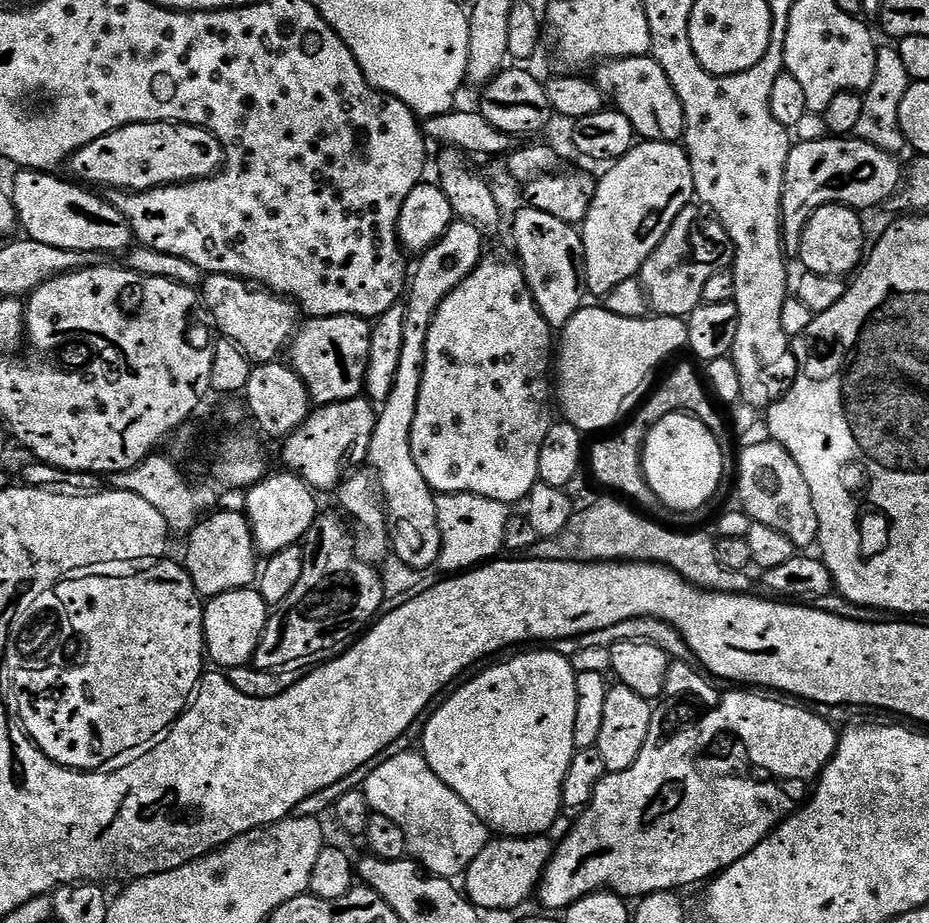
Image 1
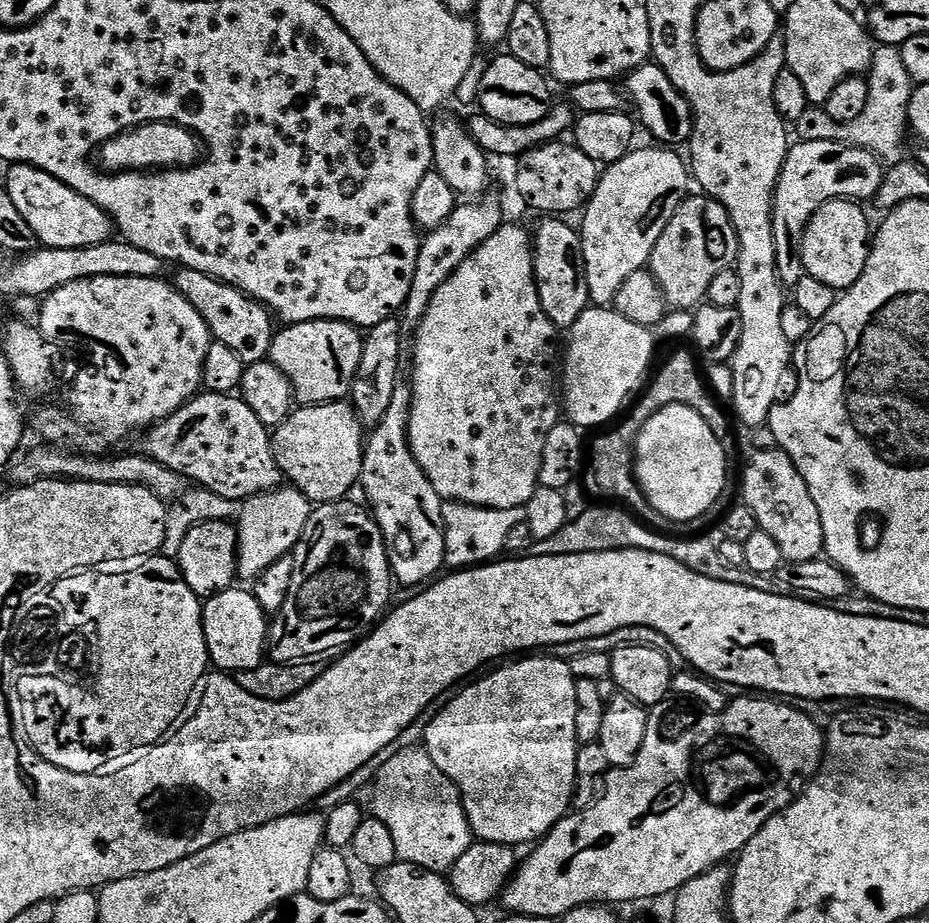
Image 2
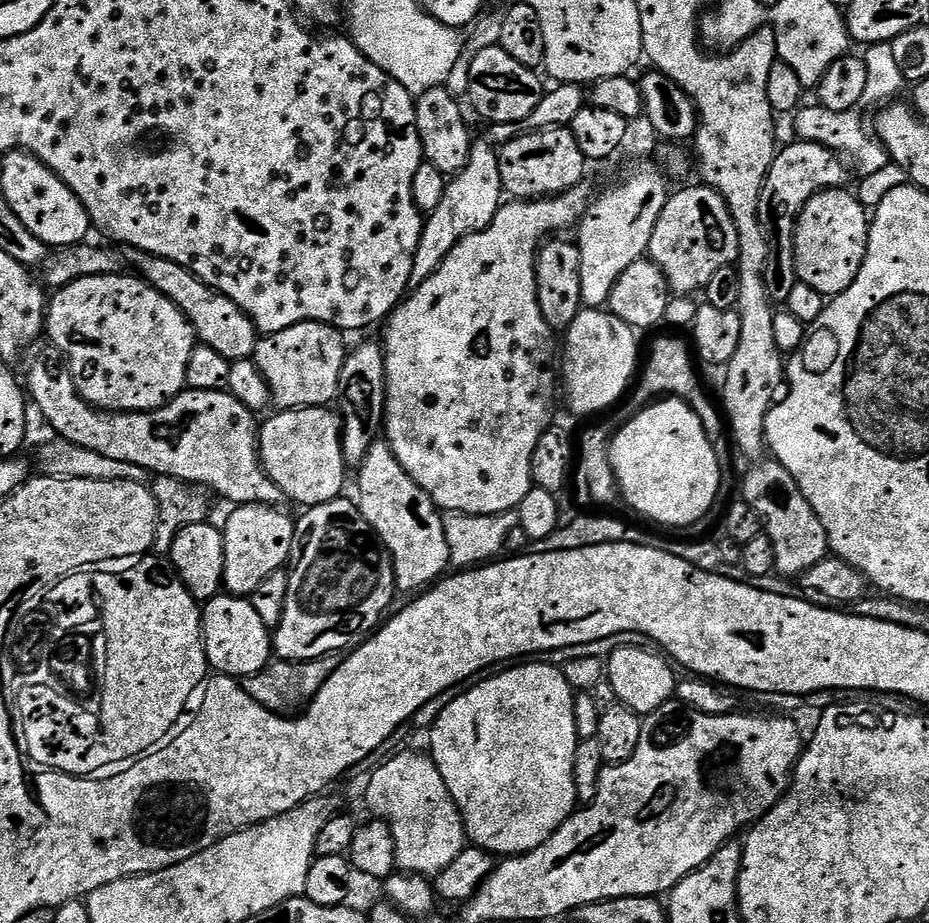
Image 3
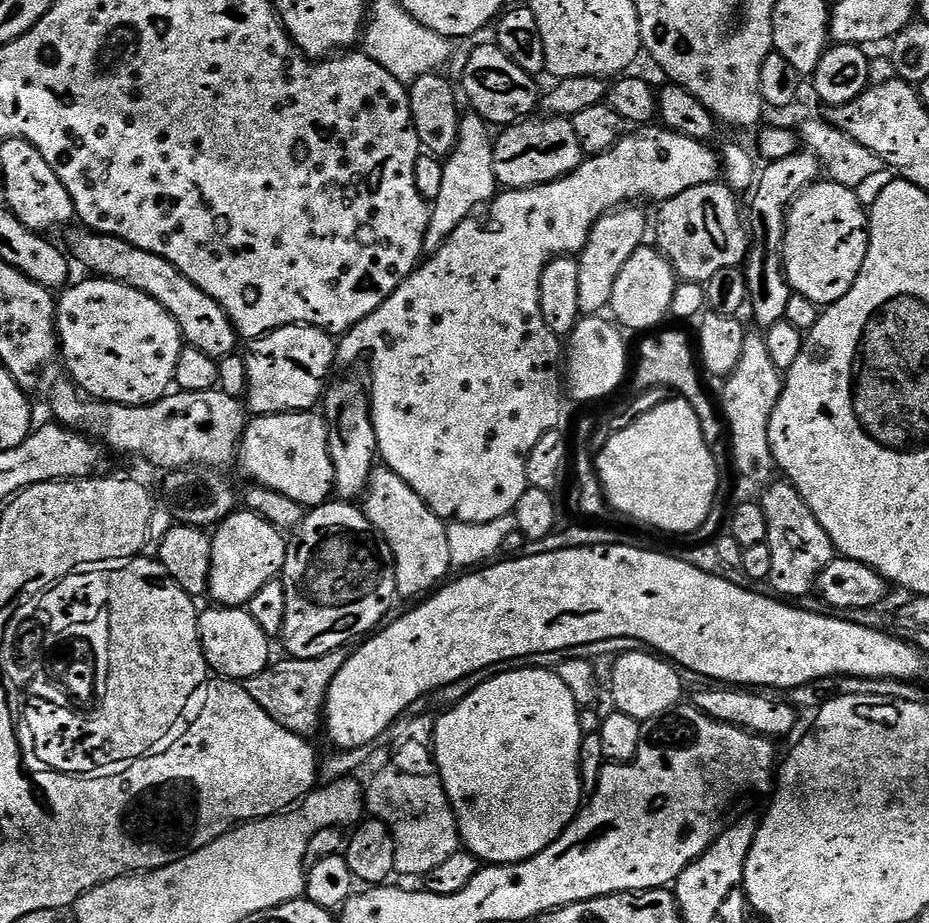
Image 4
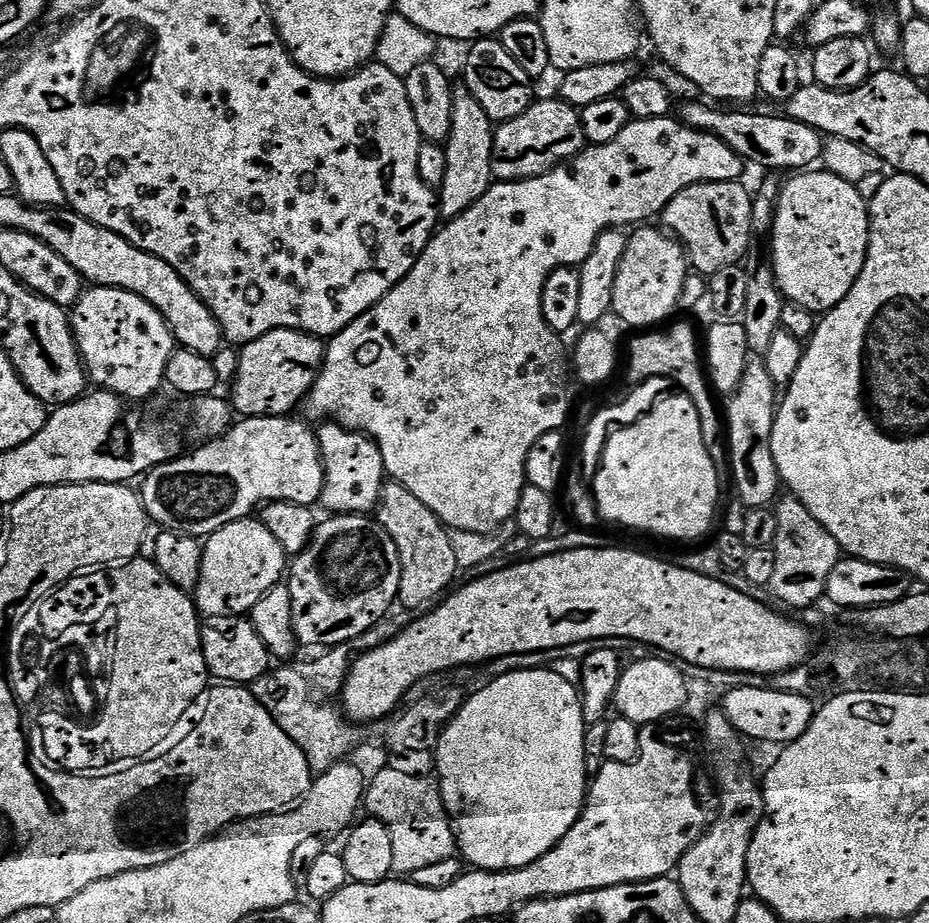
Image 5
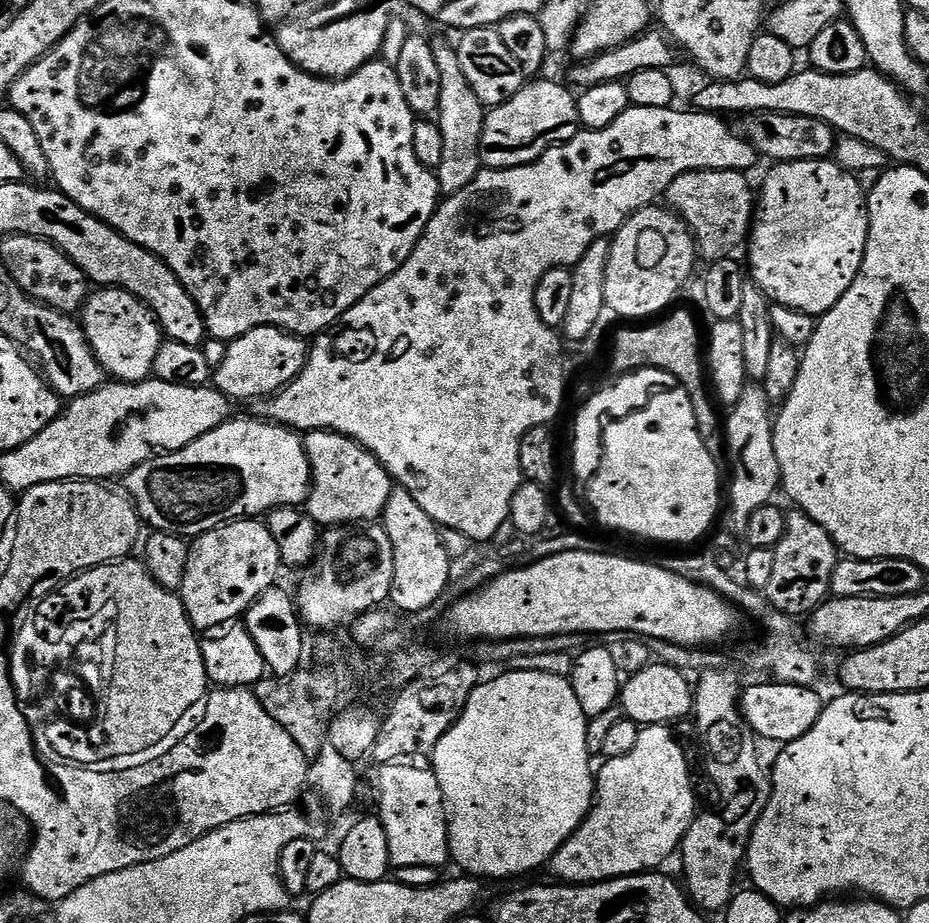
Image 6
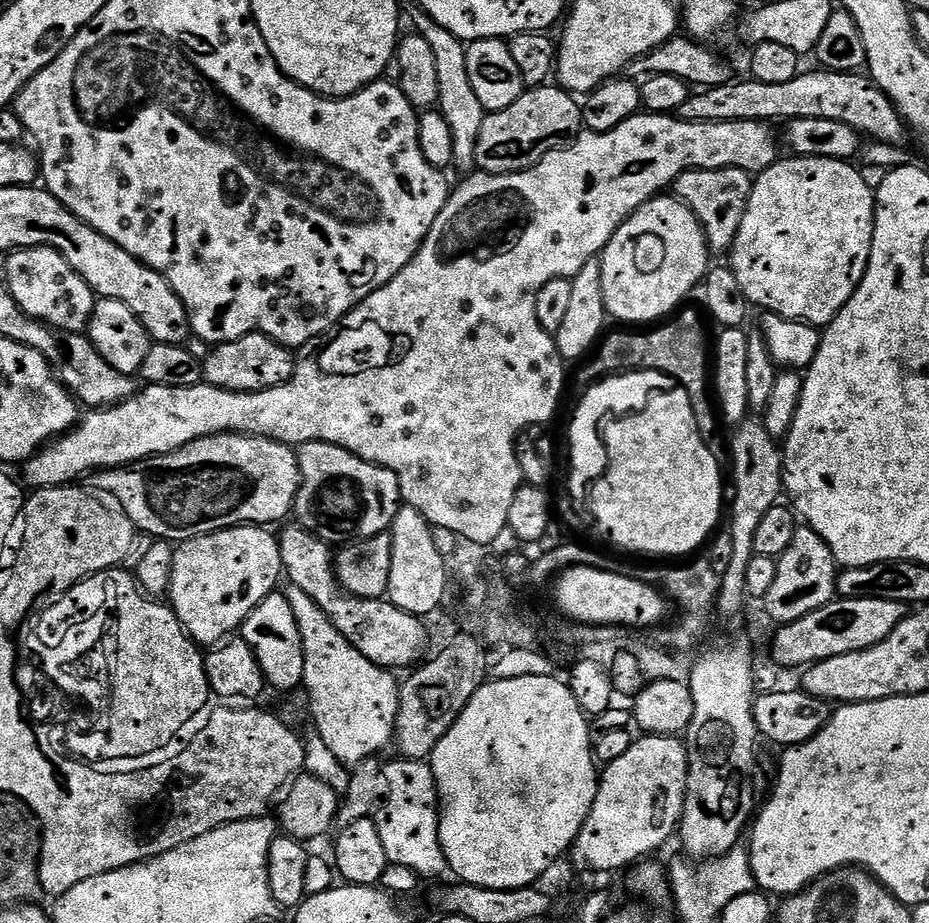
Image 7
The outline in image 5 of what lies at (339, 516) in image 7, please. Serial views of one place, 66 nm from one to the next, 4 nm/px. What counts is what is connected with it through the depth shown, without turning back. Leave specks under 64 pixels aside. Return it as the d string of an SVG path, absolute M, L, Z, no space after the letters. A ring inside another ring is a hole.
M324 422L315 429L316 441L320 447L320 457L324 459L324 489L320 495L319 503L325 504L332 514L342 516L355 516L357 514L368 514L379 505L380 496L384 493L386 473L382 454L378 450L376 441L371 436L365 436L359 430L349 430L342 424L335 422Z

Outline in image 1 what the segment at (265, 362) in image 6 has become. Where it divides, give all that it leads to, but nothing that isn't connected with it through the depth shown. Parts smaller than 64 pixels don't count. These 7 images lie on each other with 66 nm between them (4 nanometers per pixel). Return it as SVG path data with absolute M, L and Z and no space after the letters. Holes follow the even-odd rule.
M322 316L307 321L309 324L297 331L290 344L290 367L300 376L311 403L316 406L337 404L343 400L355 400L364 392L364 379L370 362L372 324L362 316Z

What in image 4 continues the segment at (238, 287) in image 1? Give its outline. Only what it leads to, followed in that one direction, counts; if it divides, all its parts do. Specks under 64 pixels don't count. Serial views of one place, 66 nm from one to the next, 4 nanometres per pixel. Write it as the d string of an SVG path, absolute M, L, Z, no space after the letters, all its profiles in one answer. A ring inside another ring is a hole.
M83 231L70 233L68 244L72 247L71 255L76 255L92 271L89 273L105 280L129 284L132 288L142 290L142 294L157 300L178 322L185 341L191 347L202 350L202 354L210 354L210 358L217 362L237 351L238 333L226 310L217 300L210 298L210 294L194 286L194 282L190 282L186 274L182 274L173 264L166 262L166 258L135 248L130 242L117 236L102 236L99 232Z

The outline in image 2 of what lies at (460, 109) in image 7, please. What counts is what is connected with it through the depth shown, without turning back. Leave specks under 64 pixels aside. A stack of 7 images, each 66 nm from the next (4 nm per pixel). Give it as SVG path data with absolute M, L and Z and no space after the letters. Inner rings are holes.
M492 194L485 195L475 202L457 203L456 209L442 222L442 226L431 229L420 241L420 253L418 254L418 266L414 266L414 282L410 282L410 294L406 298L402 309L402 320L405 325L409 324L409 329L414 330L420 325L420 320L426 314L430 306L430 298L470 258L470 254L486 238L490 238L505 223L506 217L500 209L498 201L492 197ZM485 199L485 200L484 200ZM477 203L477 204L476 204ZM408 323L408 324L407 324Z

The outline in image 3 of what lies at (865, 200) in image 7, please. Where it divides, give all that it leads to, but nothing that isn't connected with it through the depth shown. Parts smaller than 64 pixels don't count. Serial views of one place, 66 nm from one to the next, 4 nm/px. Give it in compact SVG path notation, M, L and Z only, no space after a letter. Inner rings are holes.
M844 188L819 192L796 222L796 278L814 286L825 298L840 296L858 278L868 253L869 209L864 209Z

